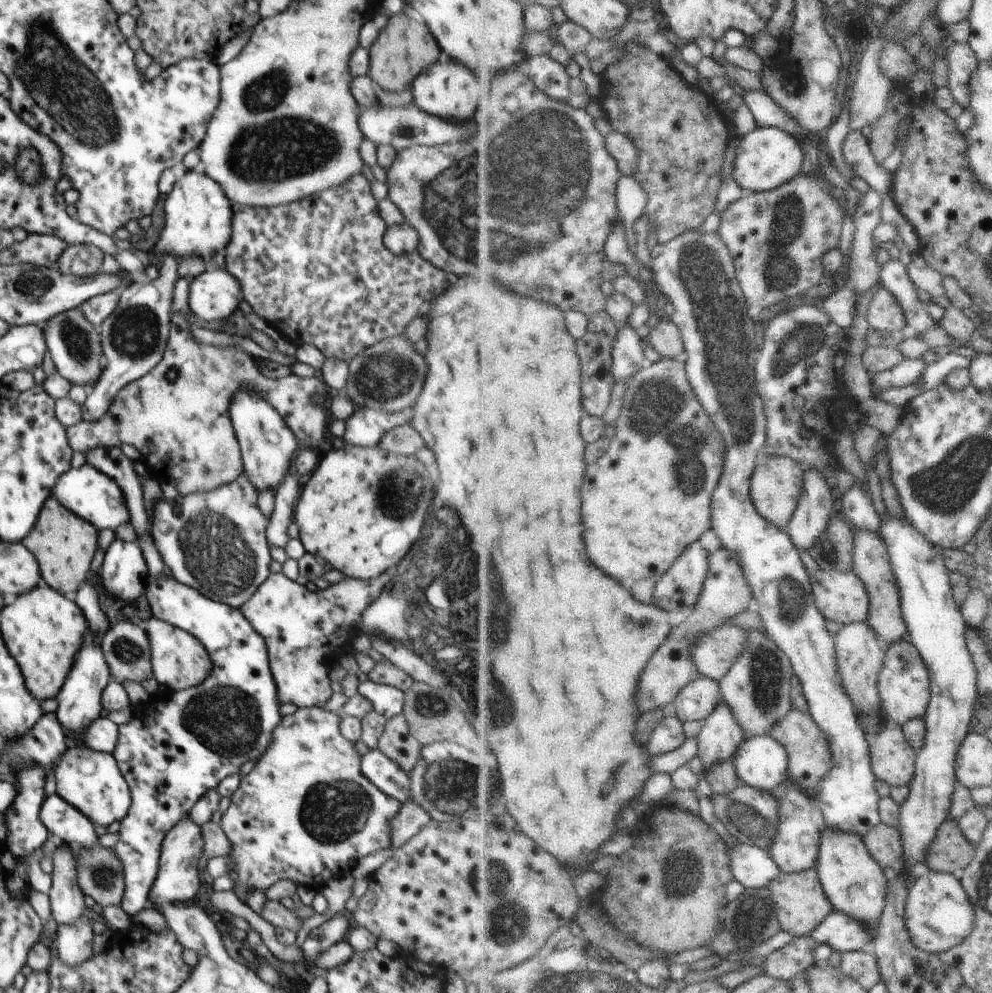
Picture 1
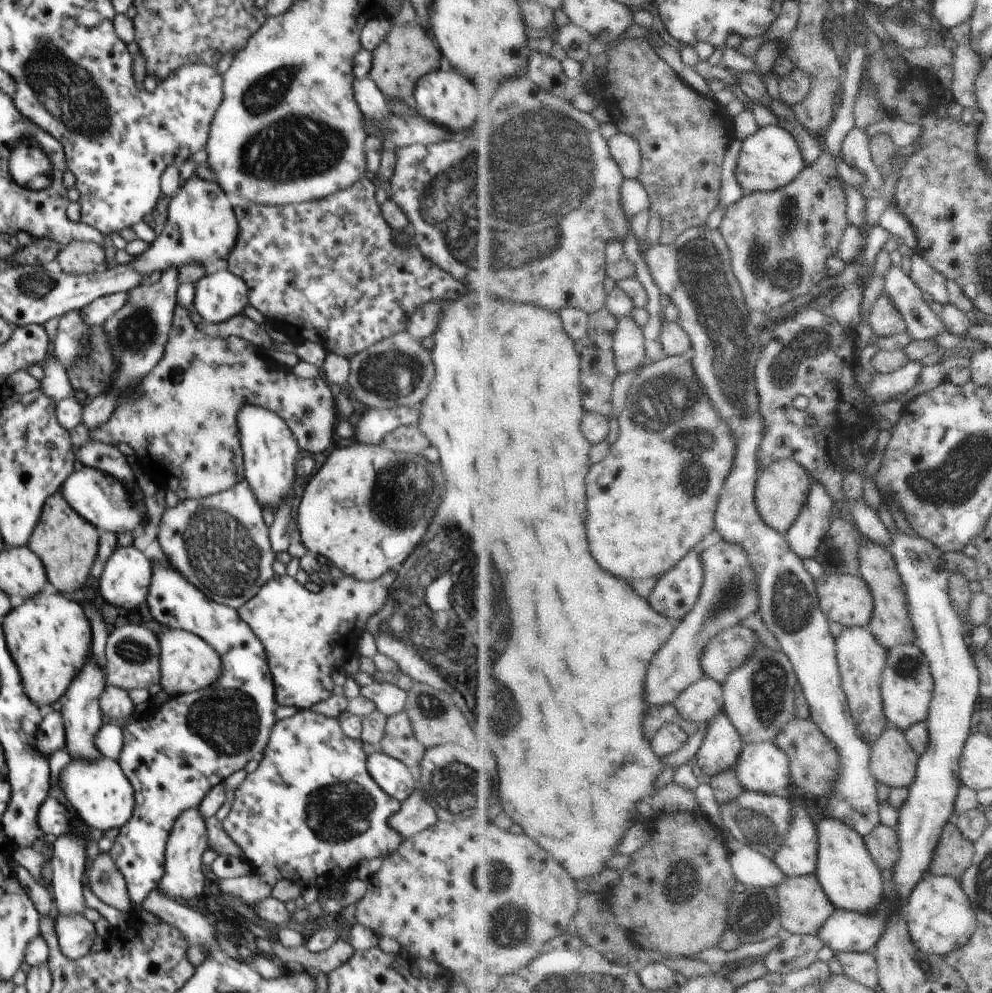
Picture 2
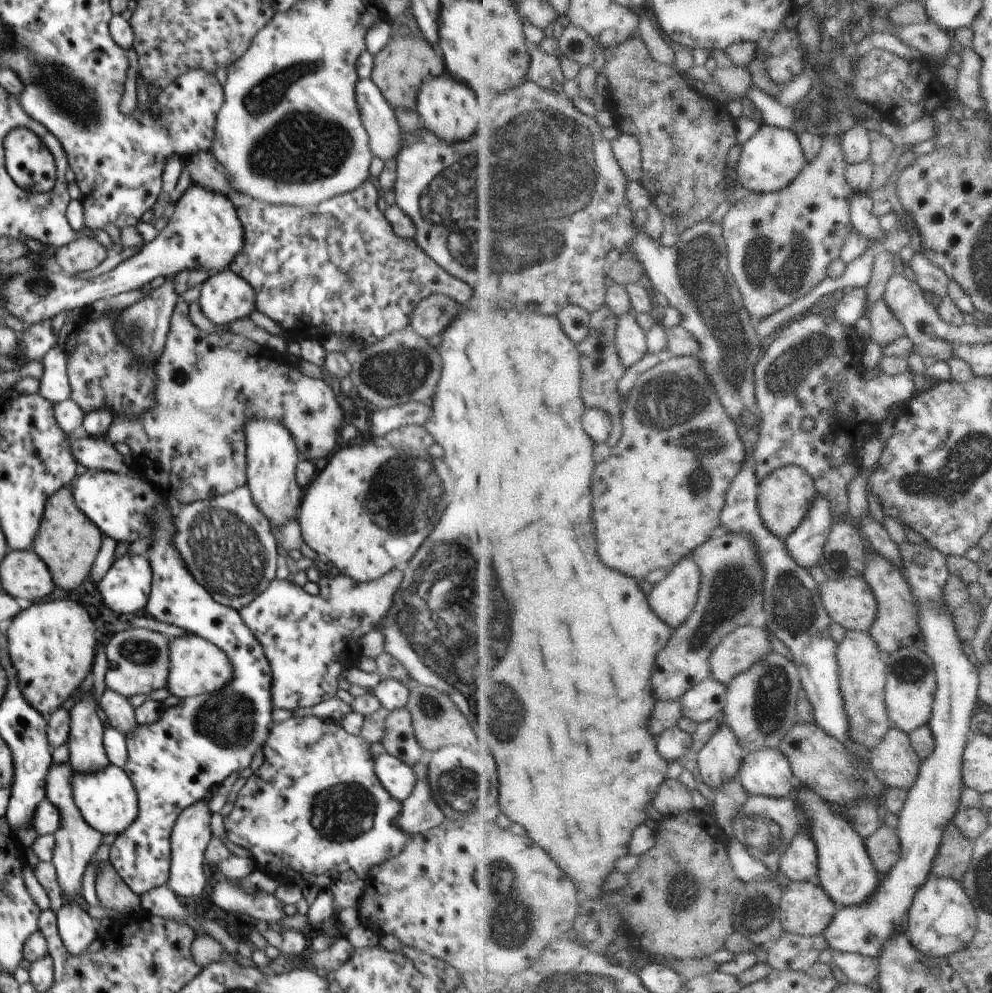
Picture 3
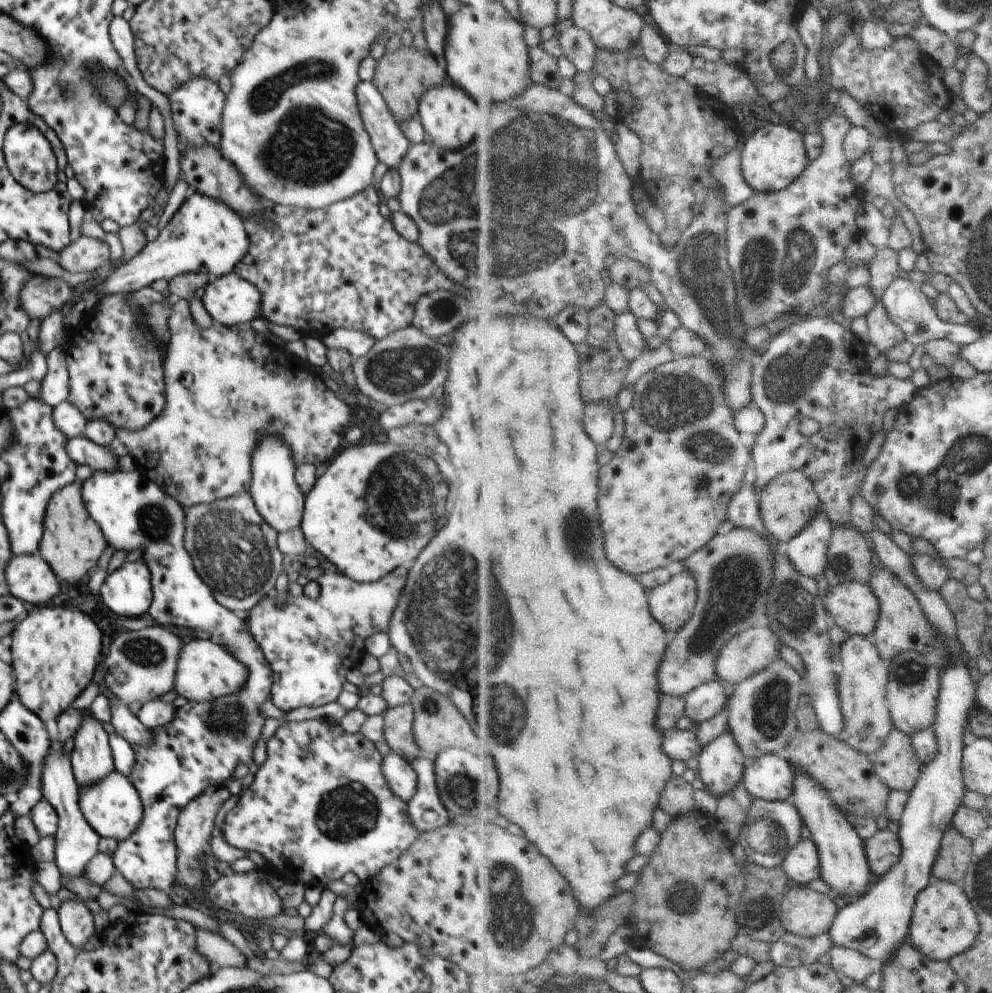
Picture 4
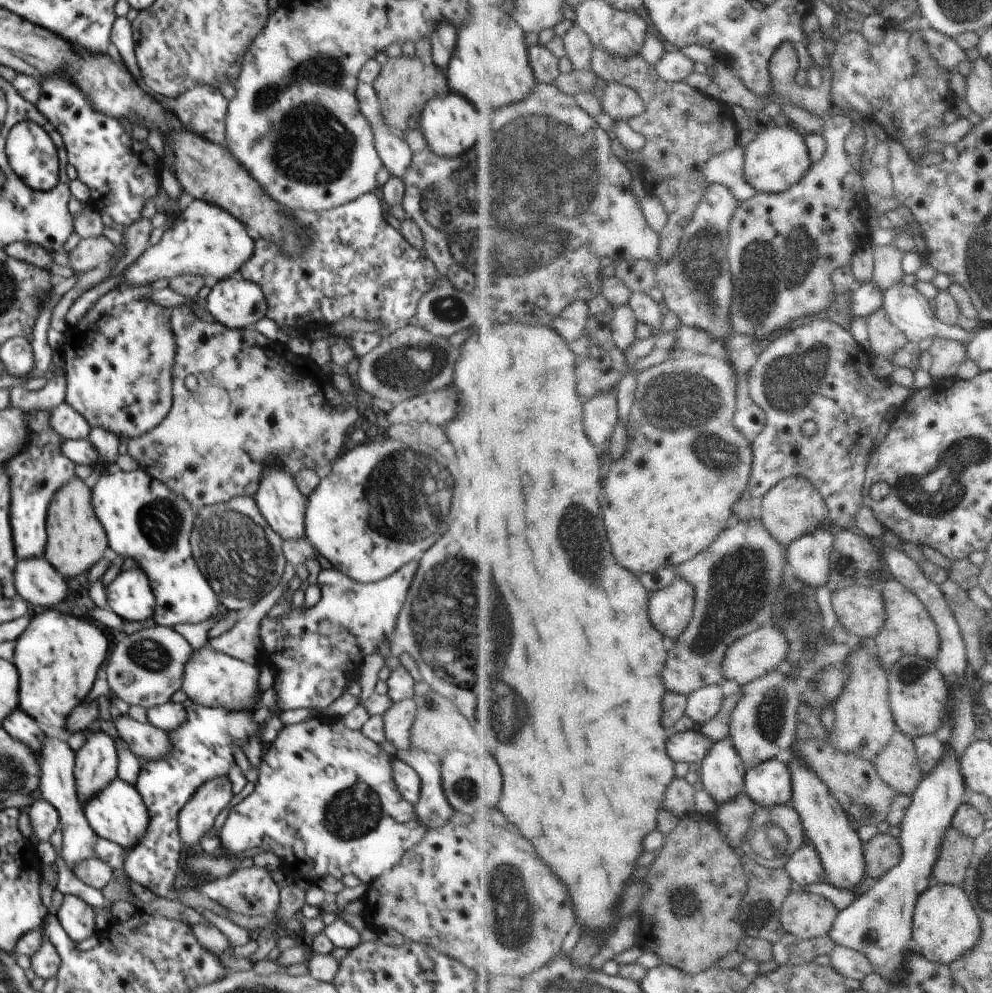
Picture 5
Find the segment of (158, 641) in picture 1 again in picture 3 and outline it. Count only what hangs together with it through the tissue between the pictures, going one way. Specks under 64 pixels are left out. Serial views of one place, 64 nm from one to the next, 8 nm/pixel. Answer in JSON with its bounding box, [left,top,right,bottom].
[166,634,234,699]

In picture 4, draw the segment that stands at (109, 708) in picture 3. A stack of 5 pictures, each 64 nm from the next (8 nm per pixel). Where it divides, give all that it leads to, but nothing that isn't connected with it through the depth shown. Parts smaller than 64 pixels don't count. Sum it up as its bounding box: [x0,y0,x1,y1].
[110,698,152,746]

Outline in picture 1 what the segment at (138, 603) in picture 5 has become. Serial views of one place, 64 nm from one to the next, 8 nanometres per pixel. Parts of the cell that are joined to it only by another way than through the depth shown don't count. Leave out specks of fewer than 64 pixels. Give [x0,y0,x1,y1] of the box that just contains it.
[98,538,149,602]

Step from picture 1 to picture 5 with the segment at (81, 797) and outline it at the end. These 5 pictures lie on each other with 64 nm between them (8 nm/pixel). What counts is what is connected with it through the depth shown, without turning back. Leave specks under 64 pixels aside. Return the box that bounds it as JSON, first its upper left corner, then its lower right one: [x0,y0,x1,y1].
[83,778,149,849]

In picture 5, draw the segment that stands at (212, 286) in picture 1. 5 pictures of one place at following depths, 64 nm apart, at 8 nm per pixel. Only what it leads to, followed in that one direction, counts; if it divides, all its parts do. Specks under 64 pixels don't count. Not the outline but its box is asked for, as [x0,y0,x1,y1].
[203,275,267,329]

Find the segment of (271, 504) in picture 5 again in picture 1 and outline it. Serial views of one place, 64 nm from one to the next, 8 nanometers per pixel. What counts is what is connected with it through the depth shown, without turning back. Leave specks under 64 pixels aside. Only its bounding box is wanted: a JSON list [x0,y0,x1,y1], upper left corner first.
[229,389,300,491]

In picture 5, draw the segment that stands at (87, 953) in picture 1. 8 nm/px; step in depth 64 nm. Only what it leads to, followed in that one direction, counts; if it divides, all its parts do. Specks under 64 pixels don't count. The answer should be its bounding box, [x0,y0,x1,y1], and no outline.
[56,895,98,943]

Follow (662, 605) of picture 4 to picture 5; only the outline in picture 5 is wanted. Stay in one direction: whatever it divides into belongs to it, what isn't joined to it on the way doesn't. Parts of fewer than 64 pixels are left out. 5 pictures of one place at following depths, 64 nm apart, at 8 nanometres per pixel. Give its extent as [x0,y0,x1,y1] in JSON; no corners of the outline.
[651,576,697,642]

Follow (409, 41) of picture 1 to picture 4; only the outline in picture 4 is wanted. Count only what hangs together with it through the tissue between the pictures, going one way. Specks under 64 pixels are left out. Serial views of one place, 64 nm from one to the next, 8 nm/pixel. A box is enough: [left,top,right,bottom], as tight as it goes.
[372,45,448,125]

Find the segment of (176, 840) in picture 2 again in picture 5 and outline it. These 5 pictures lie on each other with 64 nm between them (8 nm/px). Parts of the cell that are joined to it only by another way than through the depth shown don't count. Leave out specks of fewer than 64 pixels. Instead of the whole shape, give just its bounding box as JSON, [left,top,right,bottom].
[179,776,233,852]

